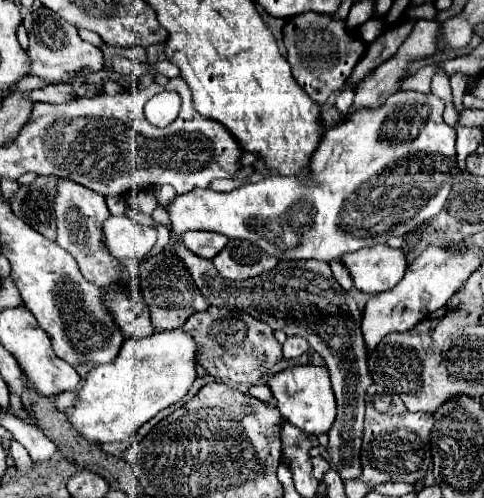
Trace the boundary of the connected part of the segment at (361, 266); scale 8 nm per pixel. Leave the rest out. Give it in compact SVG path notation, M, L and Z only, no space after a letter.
M387 244L343 254L341 260L351 270L355 288L367 294L391 290L407 270L403 250L389 248Z

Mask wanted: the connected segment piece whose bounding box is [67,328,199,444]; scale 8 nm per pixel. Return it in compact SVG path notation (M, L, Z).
M185 330L155 332L153 338L123 342L117 360L95 366L79 388L79 402L67 412L69 422L91 442L127 440L163 408L177 404L197 380L197 342Z

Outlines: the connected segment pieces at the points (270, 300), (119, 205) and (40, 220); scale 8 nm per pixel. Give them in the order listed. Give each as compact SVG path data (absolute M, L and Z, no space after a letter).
M173 242L169 252L189 268L197 288L209 294L211 306L239 310L267 322L273 330L283 330L289 336L307 338L309 346L325 360L331 384L337 398L337 418L329 430L327 452L341 480L353 480L361 474L361 438L365 390L373 382L367 368L367 346L361 334L361 312L349 292L345 292L331 274L327 262L321 260L279 260L275 270L263 272L249 280L225 280L219 276L211 260L195 256L181 242Z
M107 196L105 200L107 200L107 206L109 206L111 214L125 214L127 200L123 196Z
M37 176L31 184L19 186L11 198L11 210L33 230L49 240L55 240L55 210L51 210L55 194L55 180L49 176Z

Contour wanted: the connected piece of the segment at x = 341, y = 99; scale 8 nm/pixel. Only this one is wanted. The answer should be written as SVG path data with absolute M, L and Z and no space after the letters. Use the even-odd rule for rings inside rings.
M345 88L345 90L341 90L341 92L337 94L337 100L335 100L335 108L337 108L337 112L339 112L339 114L347 114L347 112L351 110L351 104L353 104L353 96L355 96L355 92L351 92L349 88Z

